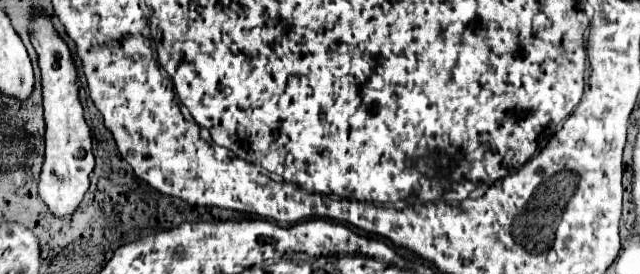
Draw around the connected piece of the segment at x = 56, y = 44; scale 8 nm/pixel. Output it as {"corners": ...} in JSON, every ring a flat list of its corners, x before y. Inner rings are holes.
{"corners":[[37,17,31,23,31,43,39,57,43,79,43,107,45,107,45,161,39,177,39,197,49,213,57,219,71,217,89,189,89,173,95,167,91,151,91,131,83,119,83,109,77,95,77,71,67,49,67,43,57,35,47,17]]}

